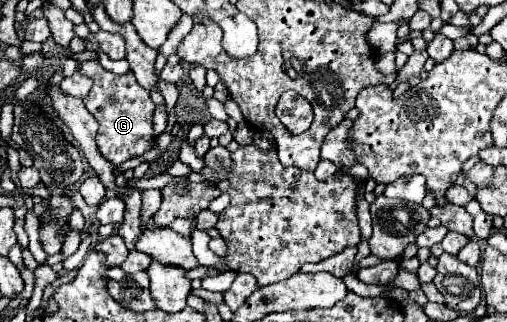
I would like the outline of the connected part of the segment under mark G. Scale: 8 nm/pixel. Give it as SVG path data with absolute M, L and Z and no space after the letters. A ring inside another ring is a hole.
M99 61L81 63L79 73L89 75L95 81L91 93L83 101L85 101L85 107L89 109L89 113L93 113L93 117L99 123L97 147L99 147L101 155L119 167L123 161L149 151L153 145L153 137L155 137L153 121L151 121L155 105L149 97L149 91L141 89L141 85L137 85L133 73L129 71L127 75L119 77L111 71L105 71L99 65Z

